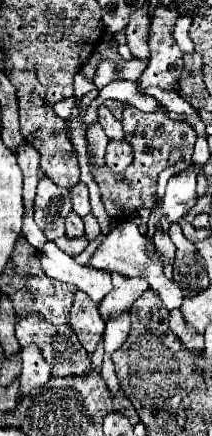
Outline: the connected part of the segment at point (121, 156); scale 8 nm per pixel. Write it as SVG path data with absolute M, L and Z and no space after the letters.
M109 140L105 160L107 160L107 166L113 172L121 172L121 170L125 170L131 164L131 160L133 160L133 148L125 140L119 140L119 142Z

